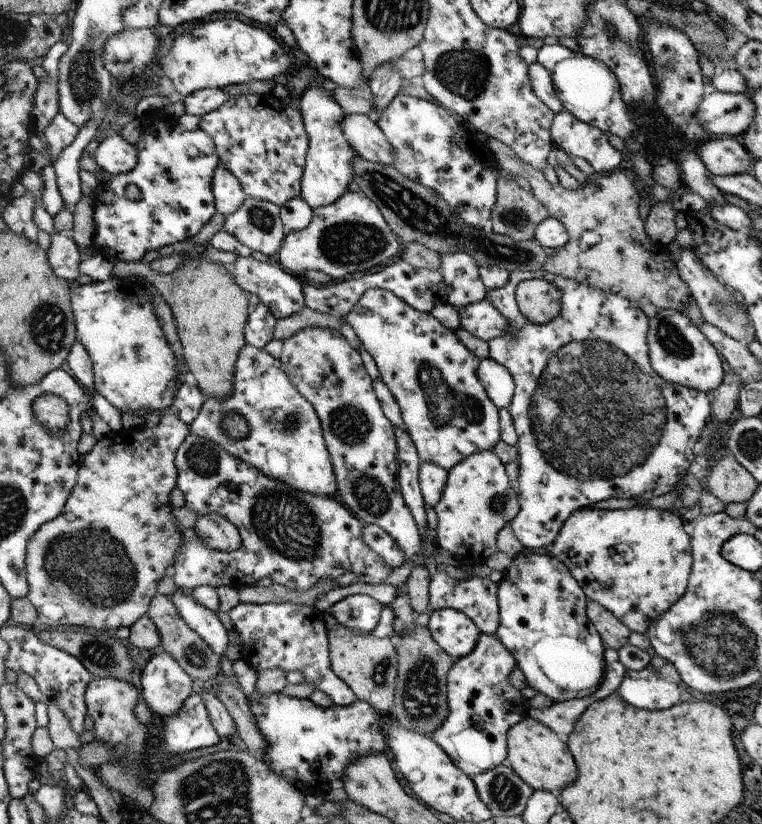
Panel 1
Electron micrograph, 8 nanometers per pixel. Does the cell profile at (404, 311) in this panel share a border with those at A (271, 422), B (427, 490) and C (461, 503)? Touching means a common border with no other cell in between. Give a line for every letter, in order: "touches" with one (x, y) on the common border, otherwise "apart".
A: apart
B: touches (436, 464)
C: touches (469, 455)

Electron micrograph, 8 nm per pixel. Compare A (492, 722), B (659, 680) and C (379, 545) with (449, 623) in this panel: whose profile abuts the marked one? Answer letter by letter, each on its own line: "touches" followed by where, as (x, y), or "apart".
A: touches (473, 648)
B: apart
C: apart

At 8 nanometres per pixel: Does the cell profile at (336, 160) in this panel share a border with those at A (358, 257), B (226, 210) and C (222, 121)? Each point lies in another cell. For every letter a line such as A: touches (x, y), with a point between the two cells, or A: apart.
A: touches (332, 202)
B: apart
C: touches (307, 150)

